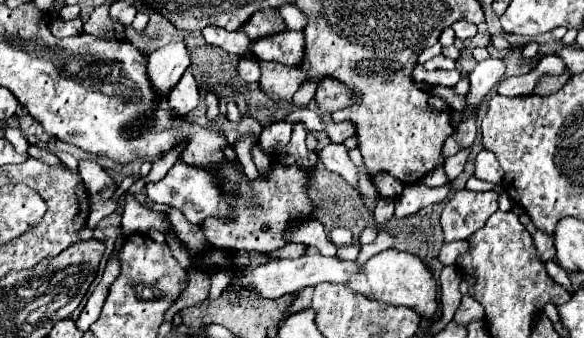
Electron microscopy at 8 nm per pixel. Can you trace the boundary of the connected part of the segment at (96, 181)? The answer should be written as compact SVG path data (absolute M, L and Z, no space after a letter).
M80 160L80 178L88 188L89 196L96 196L104 186L114 184L114 180L94 160Z

